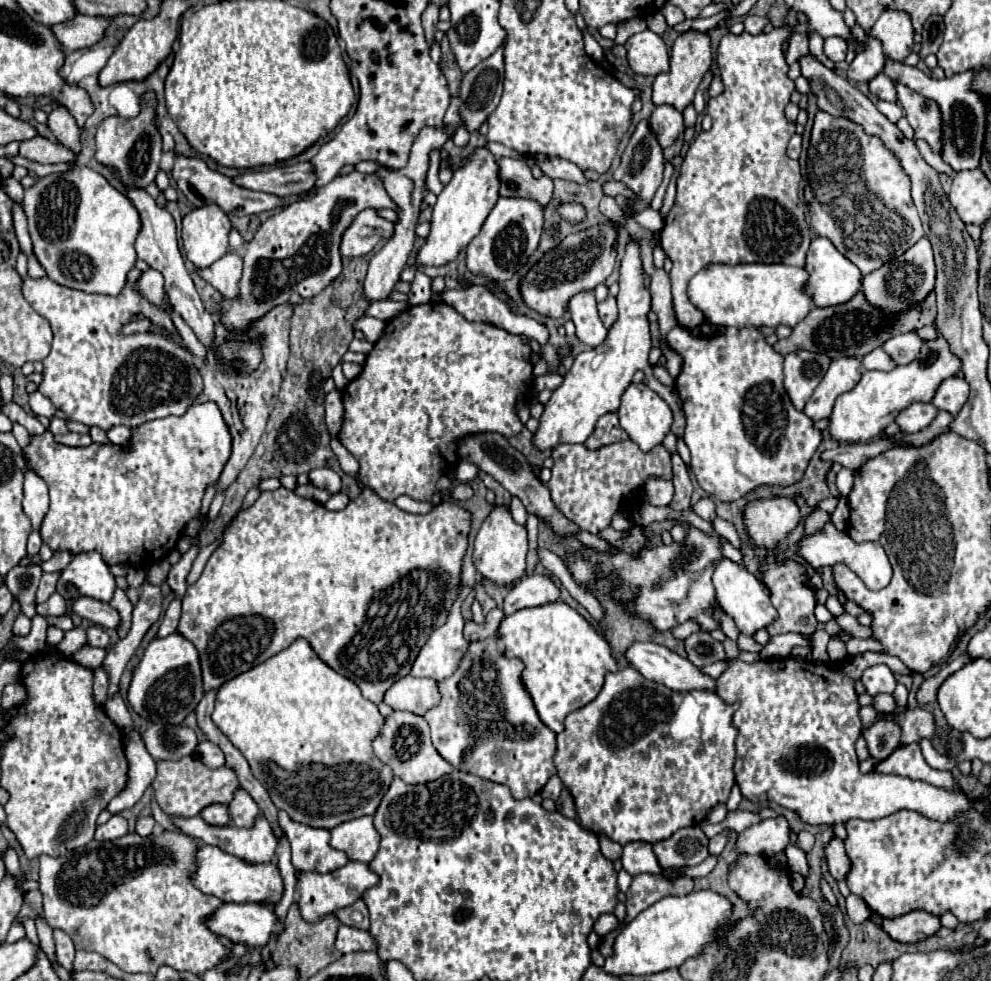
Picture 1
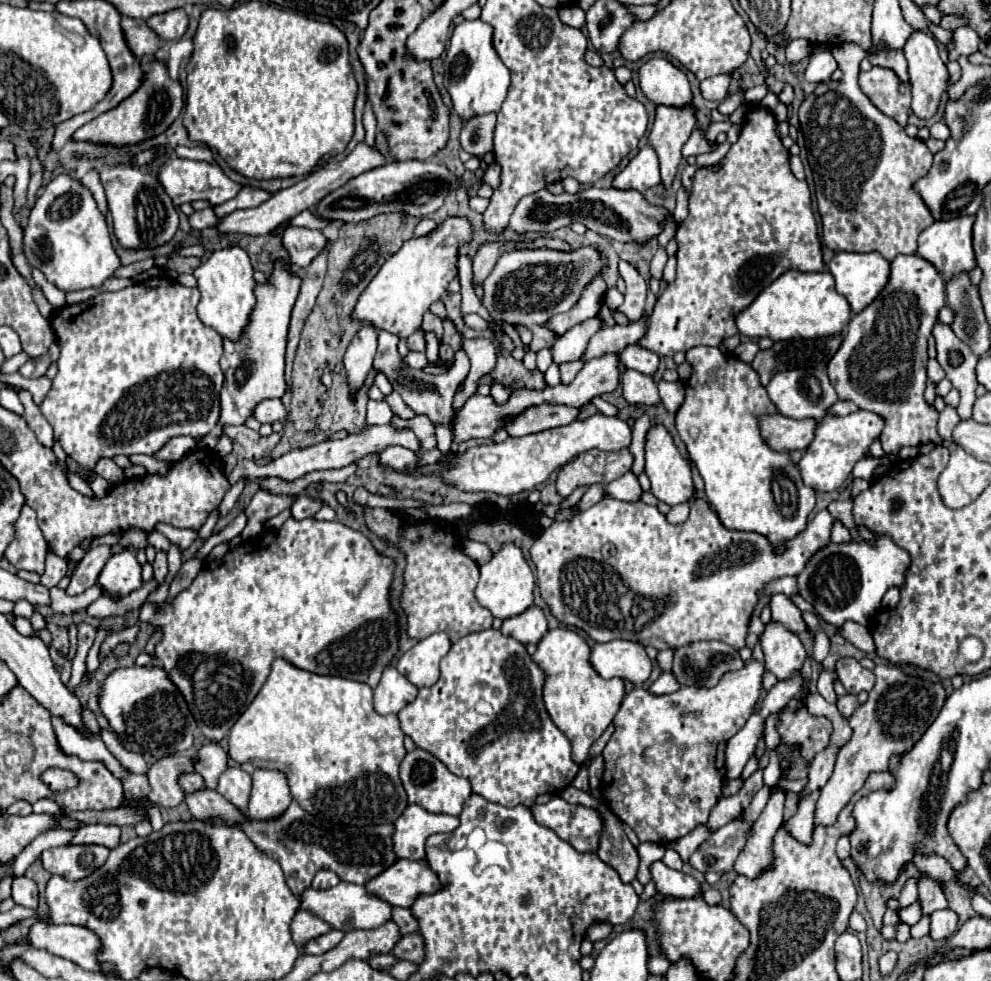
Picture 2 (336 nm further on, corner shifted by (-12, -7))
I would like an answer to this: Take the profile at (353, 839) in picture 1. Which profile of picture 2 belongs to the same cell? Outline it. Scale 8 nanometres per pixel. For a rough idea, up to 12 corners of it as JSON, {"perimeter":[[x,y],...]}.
{"perimeter":[[409,805],[393,825],[401,859],[425,857],[433,833],[459,825],[453,815],[433,815]]}

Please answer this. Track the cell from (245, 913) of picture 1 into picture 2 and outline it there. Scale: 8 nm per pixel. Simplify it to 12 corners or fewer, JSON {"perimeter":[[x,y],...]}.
{"perimeter":[[297,911],[291,937],[299,953],[305,943],[331,929],[323,919]]}

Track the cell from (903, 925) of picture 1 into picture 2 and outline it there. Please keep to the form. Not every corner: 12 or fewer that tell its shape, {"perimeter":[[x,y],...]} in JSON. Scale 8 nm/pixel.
{"perimeter":[[951,909],[931,913],[935,941],[945,941],[957,931]]}

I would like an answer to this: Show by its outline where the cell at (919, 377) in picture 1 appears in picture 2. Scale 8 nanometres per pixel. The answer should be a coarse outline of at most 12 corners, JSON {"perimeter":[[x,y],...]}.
{"perimeter":[[825,415],[799,461],[803,483],[835,491],[885,419]]}

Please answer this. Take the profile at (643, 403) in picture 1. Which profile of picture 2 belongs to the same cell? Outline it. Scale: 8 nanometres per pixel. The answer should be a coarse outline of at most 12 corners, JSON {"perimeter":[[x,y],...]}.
{"perimeter":[[661,423],[645,435],[645,475],[667,505],[693,497],[691,467]]}

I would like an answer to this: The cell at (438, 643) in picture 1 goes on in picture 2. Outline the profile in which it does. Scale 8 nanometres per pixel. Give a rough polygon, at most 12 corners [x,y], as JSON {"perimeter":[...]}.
{"perimeter":[[433,633],[399,657],[397,671],[417,687],[439,681],[451,645]]}

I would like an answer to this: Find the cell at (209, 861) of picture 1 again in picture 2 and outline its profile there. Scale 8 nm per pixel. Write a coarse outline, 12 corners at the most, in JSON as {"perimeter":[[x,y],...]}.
{"perimeter":[[363,885],[307,887],[299,909],[339,931],[375,929],[389,903]]}

